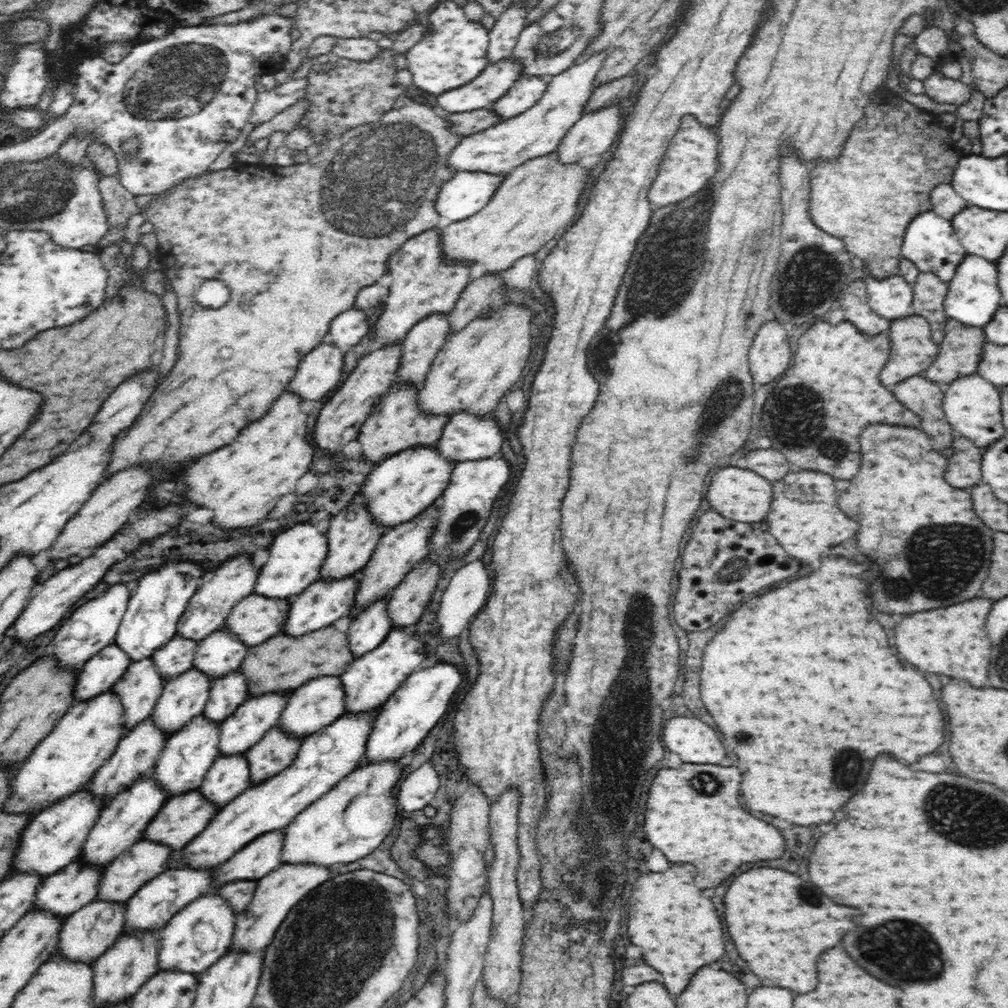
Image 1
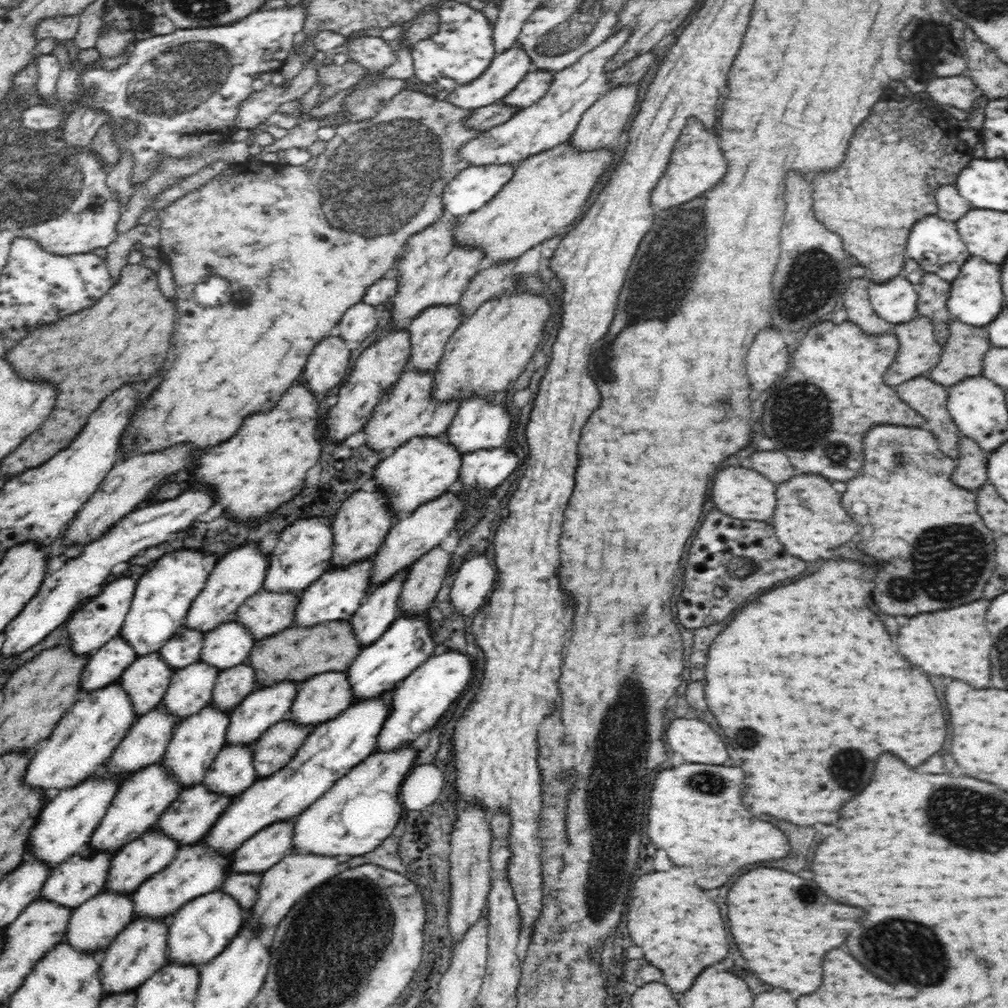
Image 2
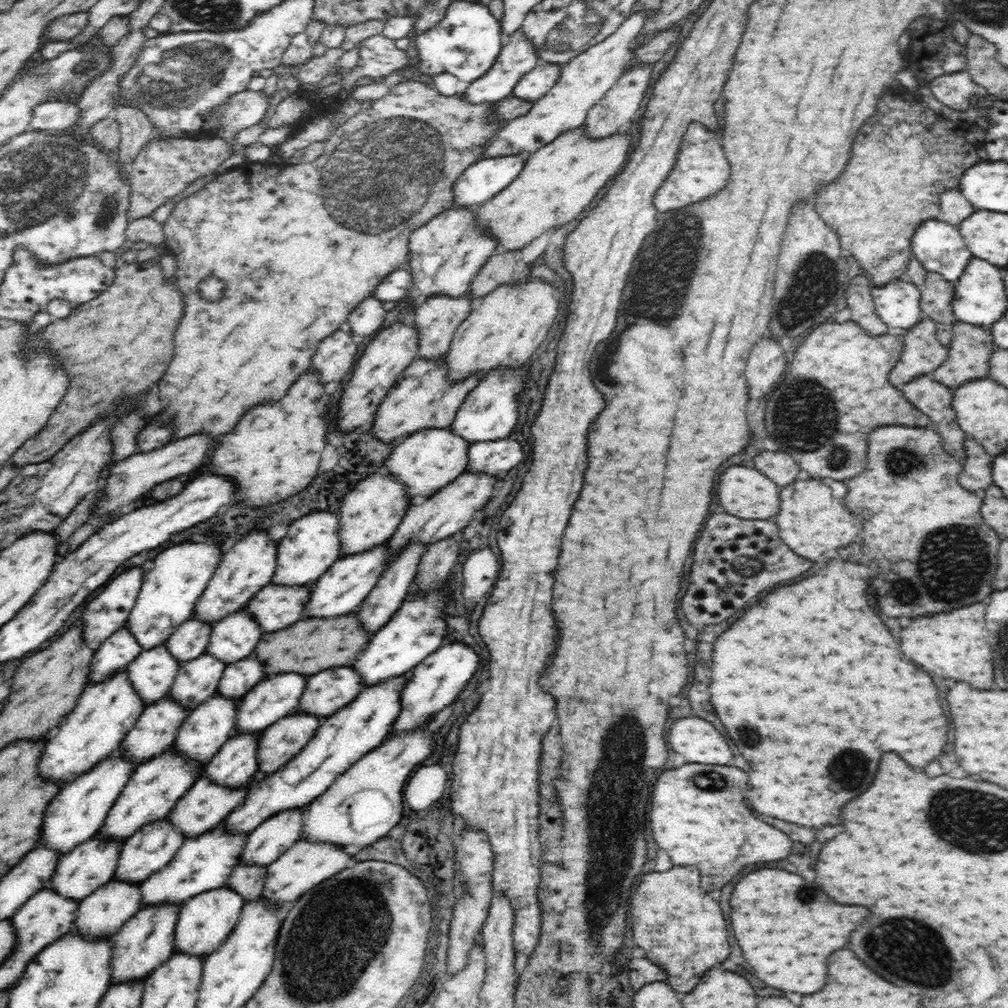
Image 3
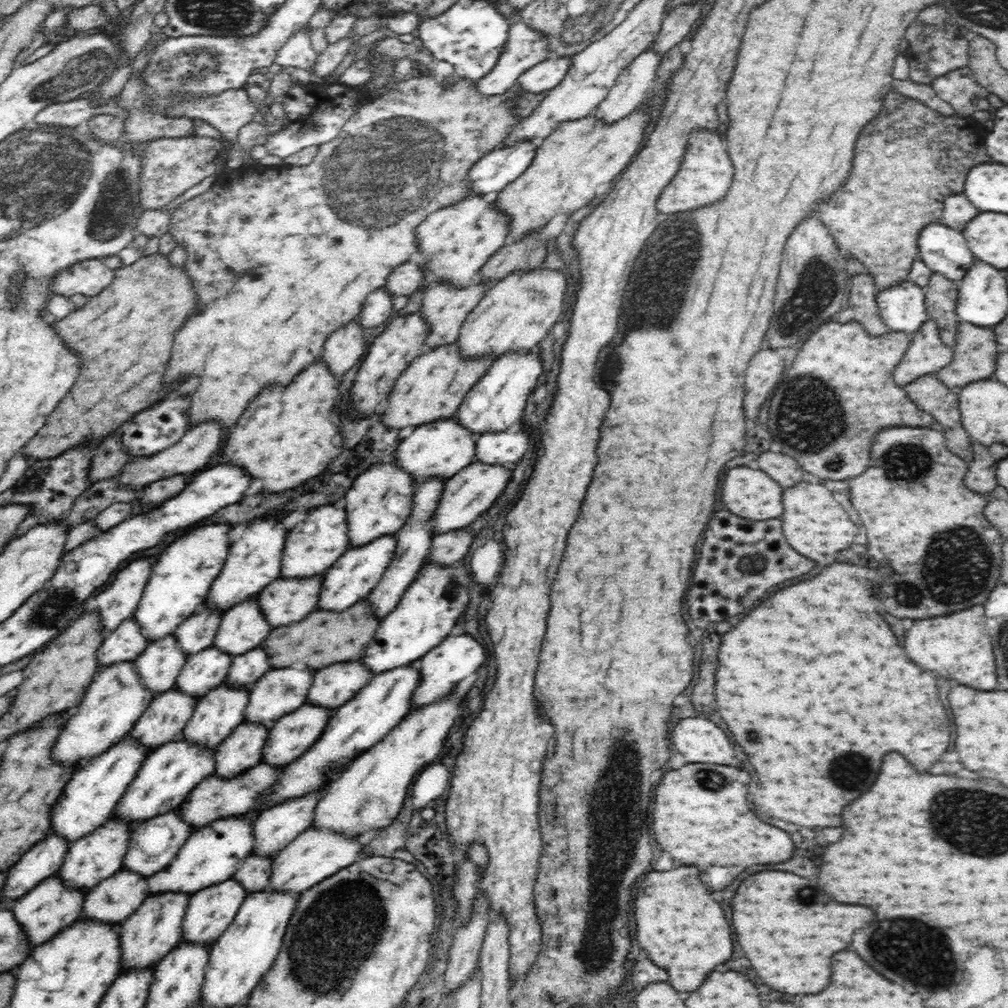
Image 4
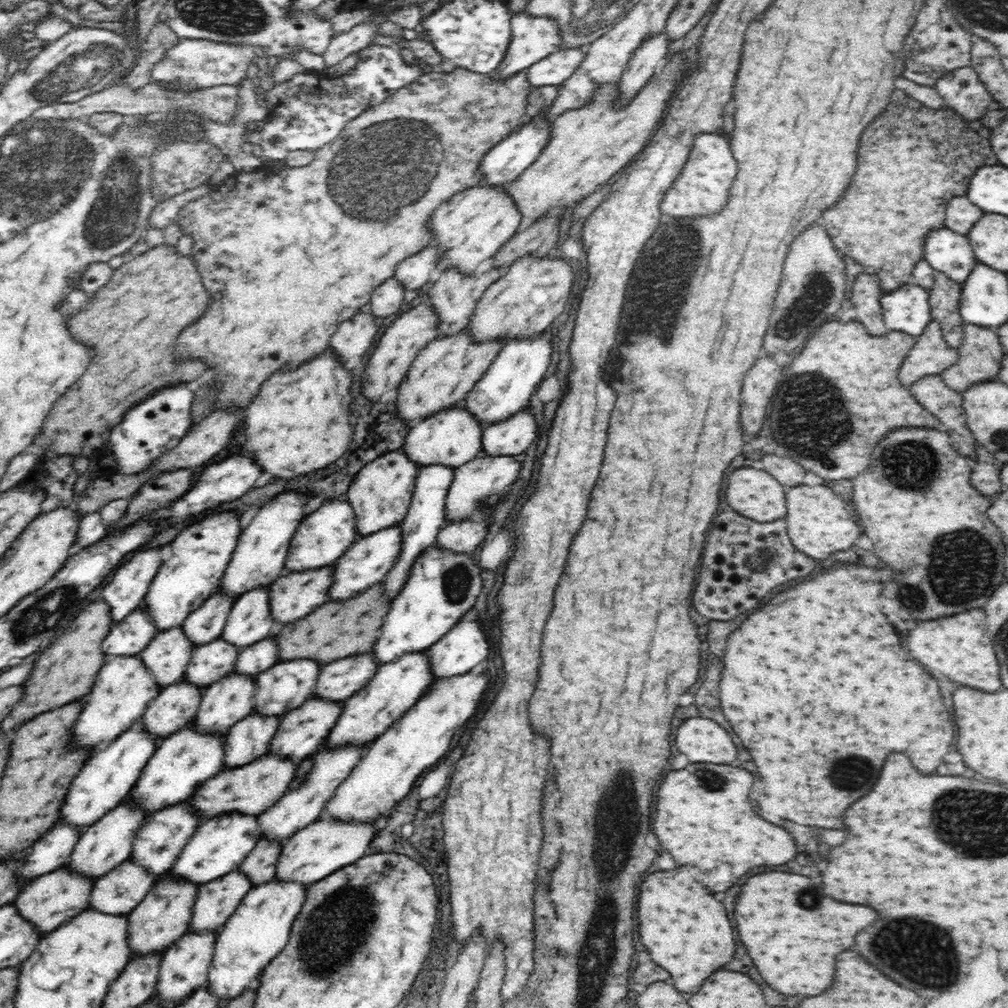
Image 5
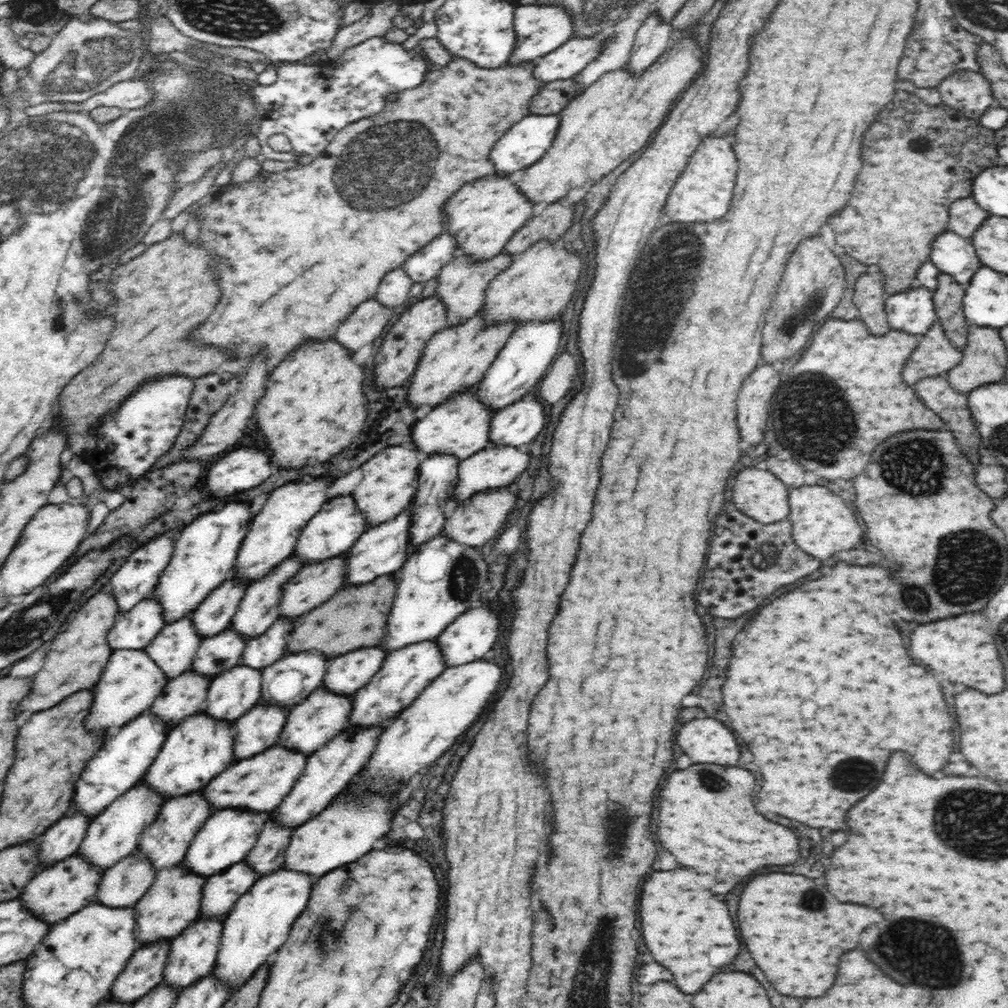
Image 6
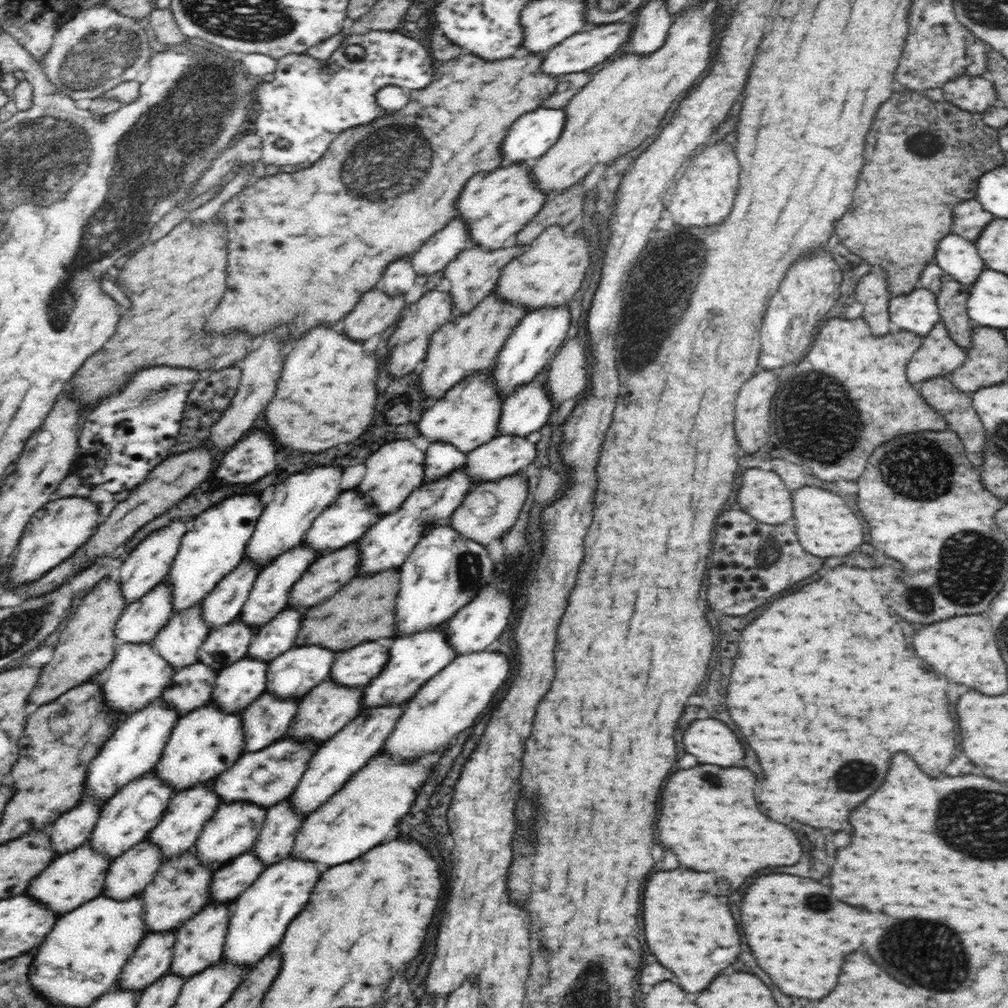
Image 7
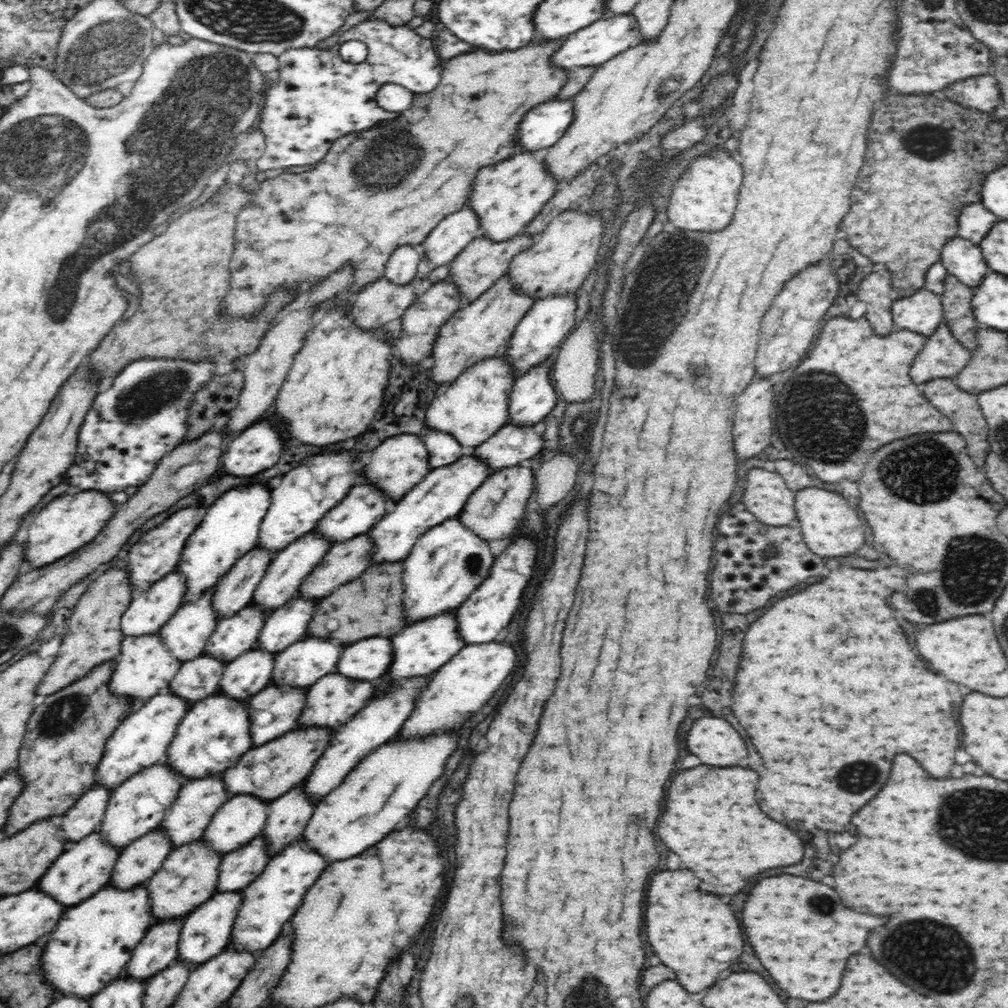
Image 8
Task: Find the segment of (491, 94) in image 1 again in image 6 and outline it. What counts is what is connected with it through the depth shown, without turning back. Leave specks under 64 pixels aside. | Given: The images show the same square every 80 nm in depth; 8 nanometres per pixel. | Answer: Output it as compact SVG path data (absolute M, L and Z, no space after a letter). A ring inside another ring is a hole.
M549 4L520 5L514 10L514 26L516 31L516 46L510 56L510 65L520 65L523 63L536 63L541 57L557 50L573 36L573 24L569 12L559 6Z

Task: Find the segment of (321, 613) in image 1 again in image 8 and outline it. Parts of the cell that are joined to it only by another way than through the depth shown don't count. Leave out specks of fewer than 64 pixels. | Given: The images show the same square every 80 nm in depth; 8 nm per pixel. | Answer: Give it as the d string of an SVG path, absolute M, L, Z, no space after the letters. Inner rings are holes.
M465 453L452 464L434 468L412 490L391 506L374 527L369 531L374 558L372 566L383 563L404 561L414 549L417 540L429 528L438 526L450 518L454 518L464 508L469 496L492 474L491 468L480 462L473 453Z

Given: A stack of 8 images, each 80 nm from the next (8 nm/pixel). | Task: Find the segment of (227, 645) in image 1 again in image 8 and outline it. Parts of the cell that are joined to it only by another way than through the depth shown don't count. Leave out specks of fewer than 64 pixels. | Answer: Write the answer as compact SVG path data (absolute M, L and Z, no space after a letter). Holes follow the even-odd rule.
M314 530L304 534L282 551L278 551L273 561L270 562L270 568L266 570L265 575L262 577L261 584L258 584L250 604L266 612L267 616L292 598L295 598L300 586L302 586L302 581L305 580L312 570L315 570L320 565L320 562L323 562L330 548L332 548L332 543L326 537L318 535L318 532Z

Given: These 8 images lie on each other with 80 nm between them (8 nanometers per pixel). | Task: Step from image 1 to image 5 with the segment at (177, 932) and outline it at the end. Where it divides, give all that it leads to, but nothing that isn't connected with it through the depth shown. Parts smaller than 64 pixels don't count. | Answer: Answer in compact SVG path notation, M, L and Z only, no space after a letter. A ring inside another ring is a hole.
M239 868L199 885L188 931L218 932L253 887Z

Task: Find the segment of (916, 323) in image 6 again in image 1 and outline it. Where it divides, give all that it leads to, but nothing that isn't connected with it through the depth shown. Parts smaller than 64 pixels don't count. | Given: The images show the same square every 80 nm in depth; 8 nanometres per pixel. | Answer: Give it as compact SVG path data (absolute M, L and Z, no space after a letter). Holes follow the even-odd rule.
M866 273L861 282L867 302L881 318L891 321L913 314L913 288L904 277L894 274L877 279Z

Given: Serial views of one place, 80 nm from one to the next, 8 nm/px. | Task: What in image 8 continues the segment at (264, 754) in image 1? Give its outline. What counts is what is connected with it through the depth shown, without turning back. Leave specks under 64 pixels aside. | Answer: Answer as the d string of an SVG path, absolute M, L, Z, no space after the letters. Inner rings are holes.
M328 674L318 680L307 690L306 706L302 712L302 718L298 719L293 730L306 728L306 726L321 726L329 730L338 731L345 725L367 702L373 698L375 692L374 682L368 680L352 680L340 674Z

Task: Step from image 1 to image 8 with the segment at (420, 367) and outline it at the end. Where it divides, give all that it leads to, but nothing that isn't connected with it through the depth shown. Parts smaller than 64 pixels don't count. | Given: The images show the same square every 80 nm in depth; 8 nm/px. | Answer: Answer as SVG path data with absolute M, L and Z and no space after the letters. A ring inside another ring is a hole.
M521 233L510 240L496 242L487 236L478 236L466 245L466 248L453 258L449 263L449 275L455 281L458 292L463 298L463 303L474 302L478 296L482 296L494 282L507 274L512 259L523 250L530 248L534 242L534 235Z

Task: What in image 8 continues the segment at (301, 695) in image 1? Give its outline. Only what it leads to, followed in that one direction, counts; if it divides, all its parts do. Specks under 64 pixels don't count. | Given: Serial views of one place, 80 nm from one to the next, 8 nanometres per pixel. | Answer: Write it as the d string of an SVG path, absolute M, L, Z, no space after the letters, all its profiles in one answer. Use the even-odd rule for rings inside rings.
M375 635L354 642L342 649L342 658L338 660L336 670L352 680L375 682L390 670L394 651L390 637Z

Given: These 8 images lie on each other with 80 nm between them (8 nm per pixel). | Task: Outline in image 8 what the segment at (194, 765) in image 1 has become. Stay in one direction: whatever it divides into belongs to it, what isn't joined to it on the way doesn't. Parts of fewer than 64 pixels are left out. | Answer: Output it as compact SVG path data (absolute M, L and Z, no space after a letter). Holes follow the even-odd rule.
M255 647L248 650L226 665L218 692L236 701L248 702L270 684L274 662L276 655L271 652Z

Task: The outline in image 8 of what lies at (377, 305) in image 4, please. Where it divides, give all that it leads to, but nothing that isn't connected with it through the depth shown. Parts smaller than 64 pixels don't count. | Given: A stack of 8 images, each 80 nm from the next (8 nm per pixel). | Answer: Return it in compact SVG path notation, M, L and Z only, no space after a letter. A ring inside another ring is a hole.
M409 244L398 246L390 255L385 266L385 276L392 284L408 284L416 277L416 266L420 260L420 255L416 248Z

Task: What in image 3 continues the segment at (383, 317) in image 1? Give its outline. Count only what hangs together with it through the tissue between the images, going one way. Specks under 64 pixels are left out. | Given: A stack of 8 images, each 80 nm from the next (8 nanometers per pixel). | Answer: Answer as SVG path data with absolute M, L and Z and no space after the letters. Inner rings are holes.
M452 208L445 210L442 214L436 214L430 222L426 222L424 226L420 226L409 236L409 263L411 277L413 282L408 289L405 300L412 306L418 306L420 302L428 298L428 296L451 296L452 298L460 298L470 290L471 282L475 279L478 271L483 264L494 254L493 251L497 244L497 238L489 236L491 232L483 230L477 226L475 220L475 208Z

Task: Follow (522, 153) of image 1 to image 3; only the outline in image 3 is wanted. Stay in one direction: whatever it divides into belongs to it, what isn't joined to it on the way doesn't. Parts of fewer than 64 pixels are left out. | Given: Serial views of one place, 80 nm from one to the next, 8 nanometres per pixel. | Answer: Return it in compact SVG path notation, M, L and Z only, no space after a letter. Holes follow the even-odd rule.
M642 10L642 12L630 15L618 27L618 30L602 39L602 42L583 51L570 63L563 65L558 82L542 98L534 101L530 112L506 123L489 140L489 143L481 148L483 158L512 156L512 154L520 152L531 154L556 140L560 134L583 125L588 110L605 97L608 90L612 88L618 78L623 76L631 60L636 56L636 46L640 46L637 38L650 13Z

